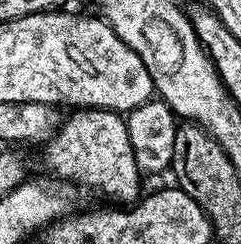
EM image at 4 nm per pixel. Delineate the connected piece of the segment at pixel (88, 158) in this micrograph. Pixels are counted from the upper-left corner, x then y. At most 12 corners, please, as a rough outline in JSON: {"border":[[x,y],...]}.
{"border":[[65,115],[43,145],[57,180],[128,206],[142,173],[125,117]]}

